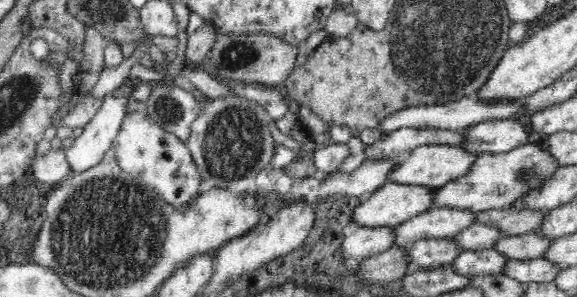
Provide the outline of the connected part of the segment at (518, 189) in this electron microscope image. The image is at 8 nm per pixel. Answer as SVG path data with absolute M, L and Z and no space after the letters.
M540 143L522 144L505 152L482 152L470 173L440 187L434 199L434 207L450 206L484 211L492 208L517 207L519 202L532 193L532 189L544 187L556 171L561 169L558 158Z

